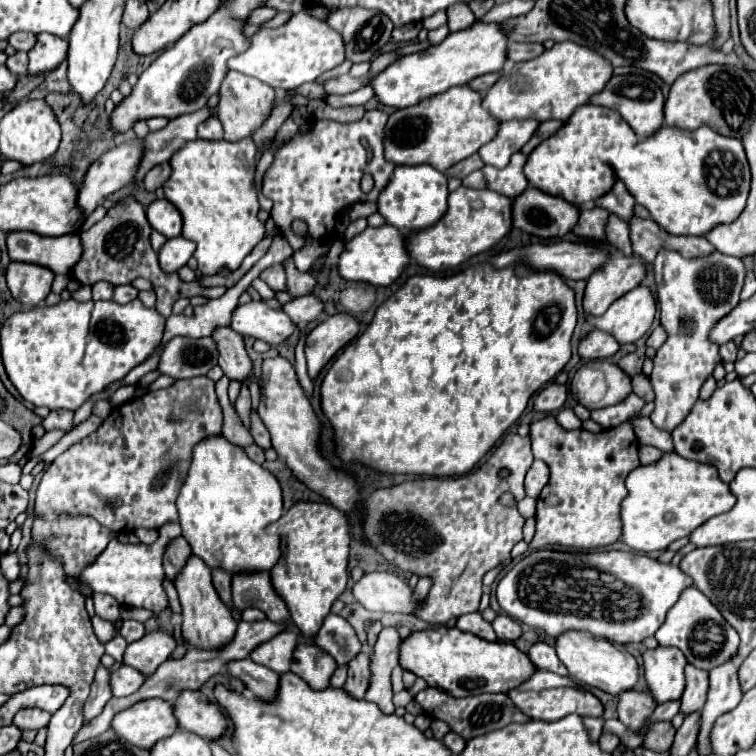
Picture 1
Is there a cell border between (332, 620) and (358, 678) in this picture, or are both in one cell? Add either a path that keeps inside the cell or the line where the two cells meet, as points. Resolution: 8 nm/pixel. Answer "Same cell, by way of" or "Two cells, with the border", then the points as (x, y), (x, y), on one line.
Two cells, with the border (348, 664), (352, 660), (352, 657), (355, 657), (360, 651), (364, 649)

